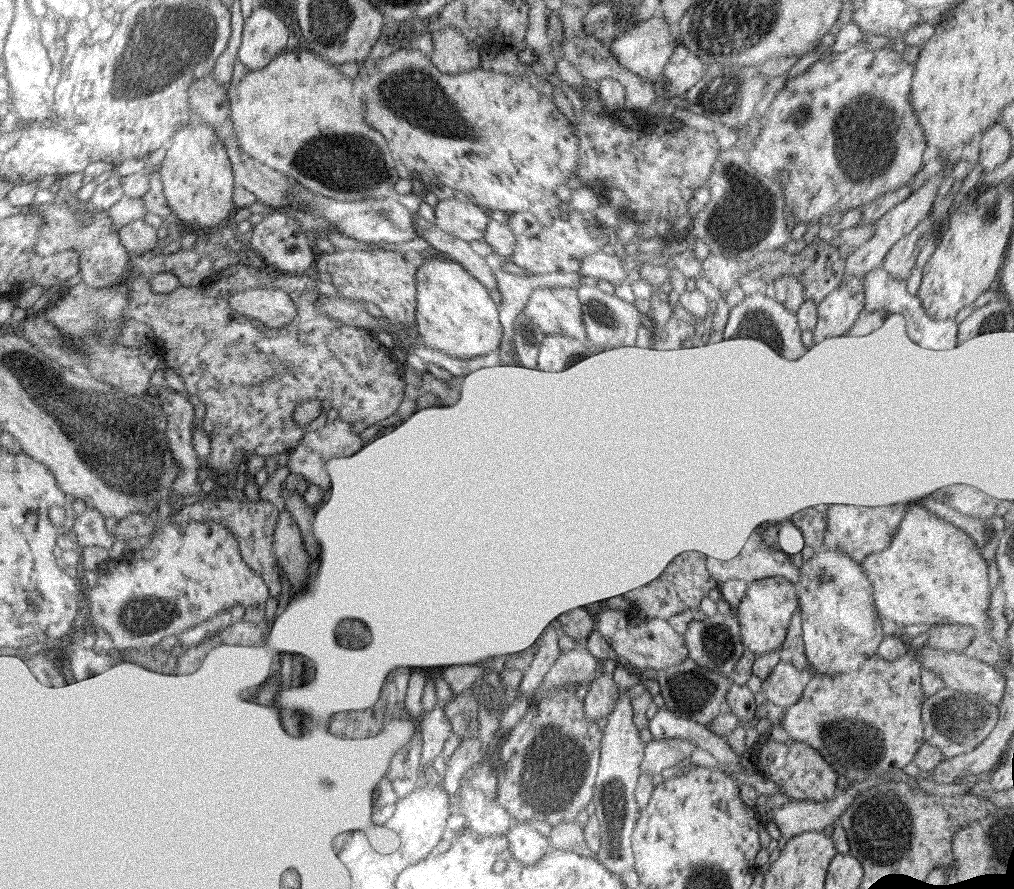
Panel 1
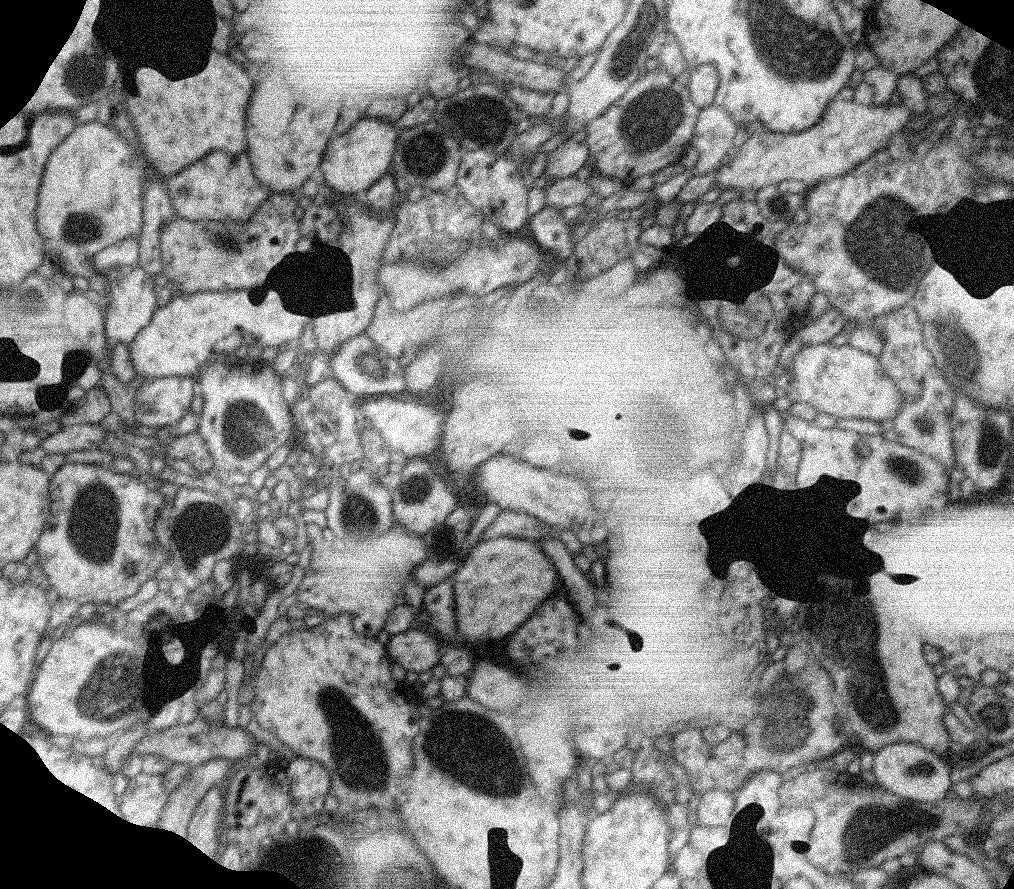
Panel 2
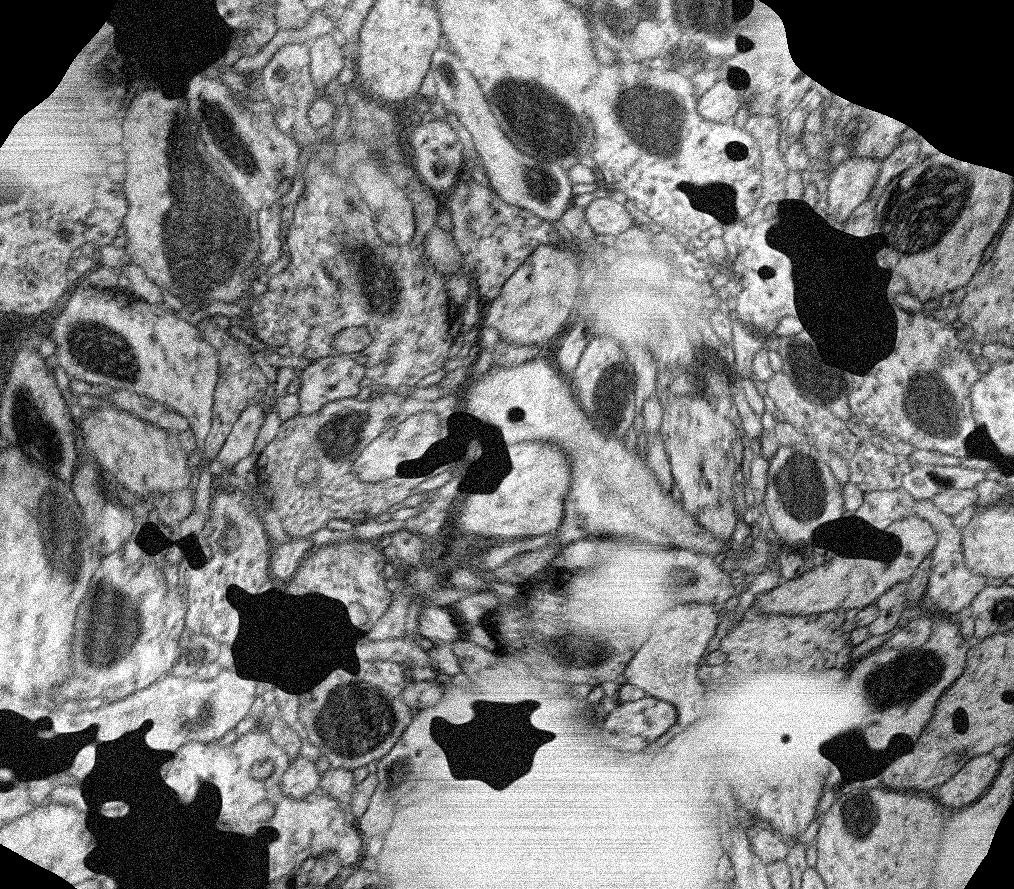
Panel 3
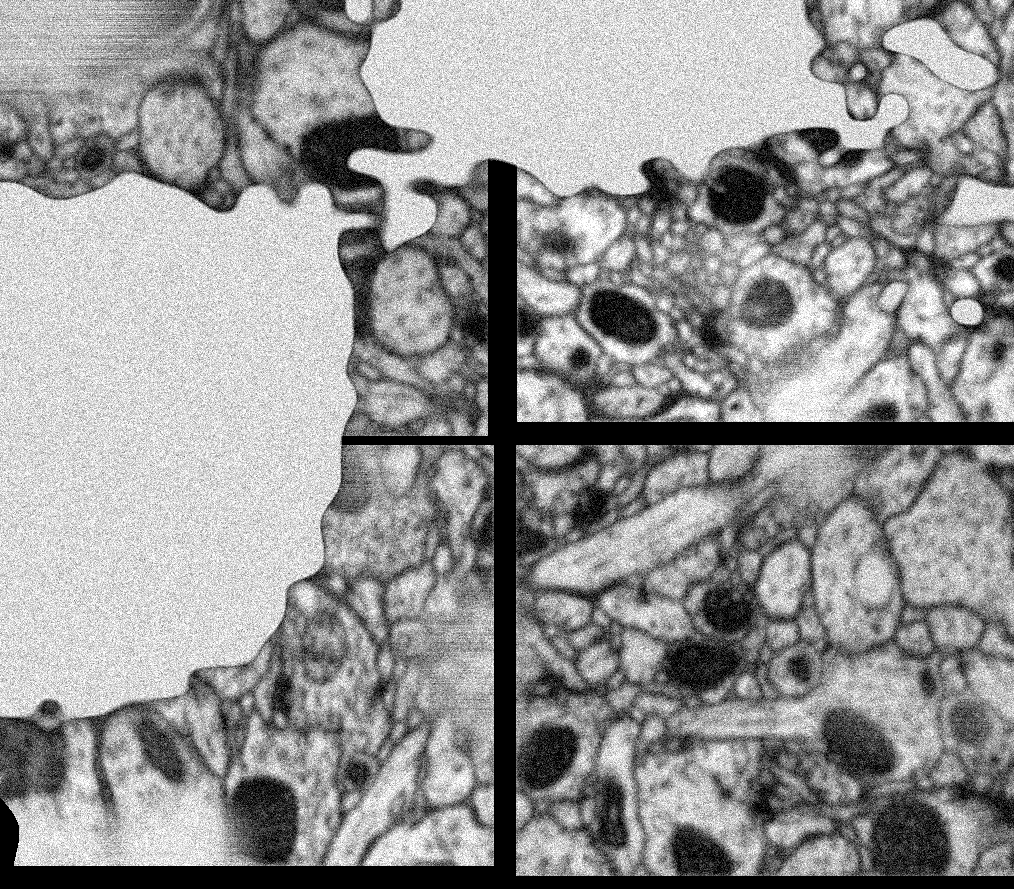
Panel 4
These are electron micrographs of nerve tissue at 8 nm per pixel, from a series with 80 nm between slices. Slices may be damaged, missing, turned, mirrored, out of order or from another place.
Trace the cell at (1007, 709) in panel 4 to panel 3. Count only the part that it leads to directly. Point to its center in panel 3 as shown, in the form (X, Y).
(752, 877)

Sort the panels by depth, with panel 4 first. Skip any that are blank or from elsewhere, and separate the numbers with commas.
4, 2, 1, 3

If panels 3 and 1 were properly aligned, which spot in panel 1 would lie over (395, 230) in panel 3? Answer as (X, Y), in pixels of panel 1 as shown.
(274, 316)

